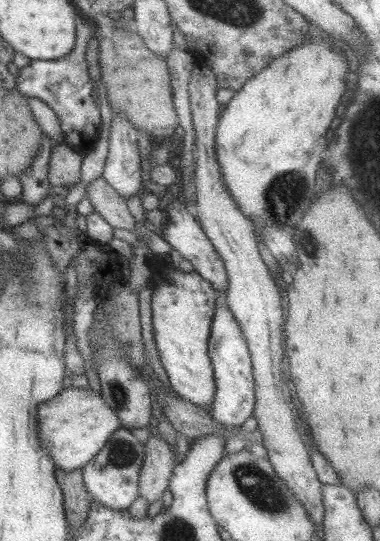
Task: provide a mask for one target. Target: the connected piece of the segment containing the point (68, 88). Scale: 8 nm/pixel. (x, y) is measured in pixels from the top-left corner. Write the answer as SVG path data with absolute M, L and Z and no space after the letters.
M81 17L76 18L78 30L77 46L63 59L57 60L31 60L30 63L19 69L19 90L25 96L32 96L46 102L60 116L63 130L68 142L75 146L76 150L89 152L101 138L101 110L91 92L93 92L93 80L89 78L89 64L85 58L87 41L94 37L98 25L89 24Z

